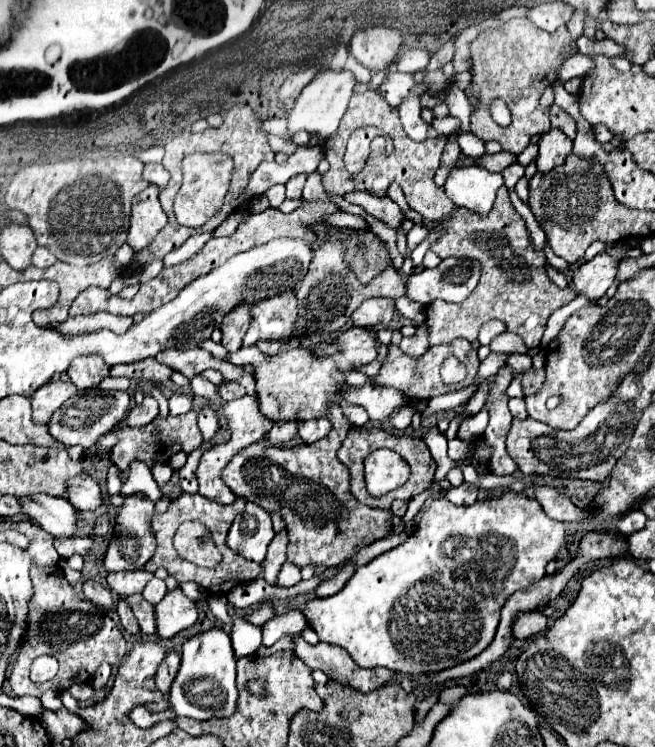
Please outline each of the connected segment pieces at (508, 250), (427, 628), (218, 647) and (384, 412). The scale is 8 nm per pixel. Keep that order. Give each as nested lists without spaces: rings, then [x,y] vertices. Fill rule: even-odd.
[[[507,188],[499,190],[491,214],[481,216],[467,208],[457,208],[447,220],[441,222],[441,236],[431,244],[431,250],[441,258],[447,256],[467,256],[481,262],[481,282],[477,290],[461,304],[451,304],[435,300],[427,306],[427,326],[431,346],[451,344],[457,338],[469,342],[477,340],[479,328],[489,320],[501,320],[507,326],[507,332],[519,334],[529,350],[537,348],[545,332],[549,316],[571,302],[577,294],[571,286],[559,288],[553,284],[545,272],[545,254],[535,250],[531,236],[525,228],[525,220],[515,212],[509,202]],[[453,218],[463,218],[453,230]]]
[[[505,490],[497,500],[477,500],[471,506],[457,506],[447,498],[439,498],[433,500],[415,534],[405,544],[357,568],[353,578],[335,596],[307,600],[303,614],[317,632],[319,642],[345,648],[361,668],[383,666],[413,676],[441,672],[475,658],[493,642],[505,600],[513,592],[541,580],[547,562],[555,560],[563,544],[563,522],[547,518],[535,500],[527,500],[513,490]]]
[[[211,628],[189,638],[181,650],[181,666],[171,684],[169,702],[177,716],[187,716],[195,720],[209,718],[227,718],[235,712],[237,706],[237,688],[235,688],[235,652],[231,638],[221,628]]]
[[[363,384],[363,386],[349,386],[347,402],[355,402],[357,406],[363,406],[369,414],[369,420],[385,420],[407,400],[395,388]]]

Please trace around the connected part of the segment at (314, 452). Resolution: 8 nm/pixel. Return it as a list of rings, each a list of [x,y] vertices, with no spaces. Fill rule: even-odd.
[[[331,406],[327,418],[333,422],[327,438],[291,448],[279,448],[267,440],[255,442],[237,452],[221,474],[235,496],[247,498],[267,512],[279,512],[283,516],[289,532],[287,562],[297,568],[315,564],[317,574],[331,566],[339,566],[351,558],[357,548],[385,538],[393,528],[389,522],[393,516],[391,512],[369,508],[351,494],[349,470],[337,458],[337,450],[343,444],[351,422],[347,422],[339,406]]]

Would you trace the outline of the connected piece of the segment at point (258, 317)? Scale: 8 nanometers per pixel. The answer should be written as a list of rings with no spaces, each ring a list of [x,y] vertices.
[[[293,292],[275,294],[275,298],[265,298],[251,306],[251,326],[243,338],[243,346],[253,346],[257,340],[287,340],[295,334],[297,318],[297,298]]]

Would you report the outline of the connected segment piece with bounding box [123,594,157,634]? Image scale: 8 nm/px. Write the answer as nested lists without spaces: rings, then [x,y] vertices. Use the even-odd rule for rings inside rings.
[[[131,594],[131,596],[123,596],[125,602],[129,602],[139,626],[143,634],[155,634],[155,606],[149,604],[141,594]]]

